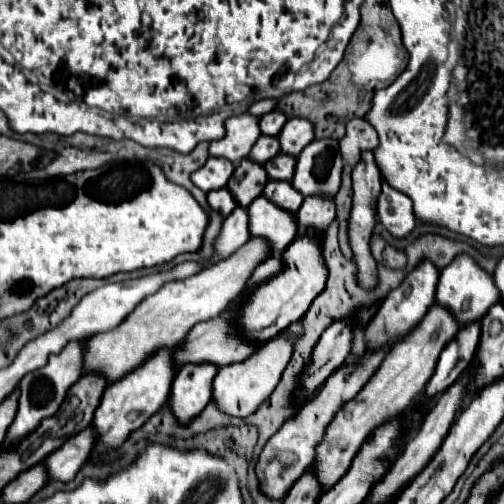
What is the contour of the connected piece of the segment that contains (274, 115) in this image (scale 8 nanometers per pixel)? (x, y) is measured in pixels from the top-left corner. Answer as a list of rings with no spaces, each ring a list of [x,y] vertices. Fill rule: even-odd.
[[[273,109],[271,113],[265,113],[263,117],[261,117],[261,133],[265,133],[265,135],[277,135],[279,131],[281,131],[281,127],[283,127],[283,123],[287,121],[287,115],[283,115],[281,113],[281,109]]]

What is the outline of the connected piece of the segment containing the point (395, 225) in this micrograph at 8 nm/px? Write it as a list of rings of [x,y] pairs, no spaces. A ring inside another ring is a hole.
[[[383,179],[383,191],[377,199],[377,211],[381,225],[387,227],[389,233],[395,237],[405,237],[417,225],[411,199],[405,193],[387,185],[385,179]]]

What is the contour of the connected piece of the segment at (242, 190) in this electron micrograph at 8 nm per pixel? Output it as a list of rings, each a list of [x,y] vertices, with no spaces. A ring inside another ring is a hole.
[[[243,157],[243,161],[239,161],[239,165],[235,167],[227,189],[235,195],[237,203],[245,207],[263,193],[263,185],[267,185],[267,181],[269,177],[263,165],[251,161],[251,157]]]

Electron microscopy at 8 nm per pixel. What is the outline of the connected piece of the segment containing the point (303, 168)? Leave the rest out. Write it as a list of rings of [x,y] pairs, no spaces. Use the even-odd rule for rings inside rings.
[[[315,139],[297,157],[293,187],[307,195],[335,195],[341,185],[339,139]]]

